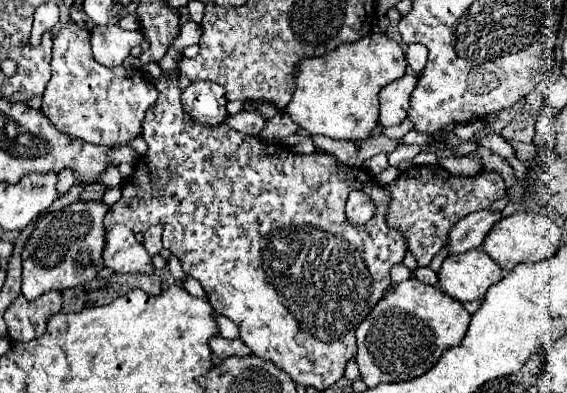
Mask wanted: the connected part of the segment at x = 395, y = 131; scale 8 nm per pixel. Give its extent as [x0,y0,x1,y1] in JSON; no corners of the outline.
[385,118,413,138]

